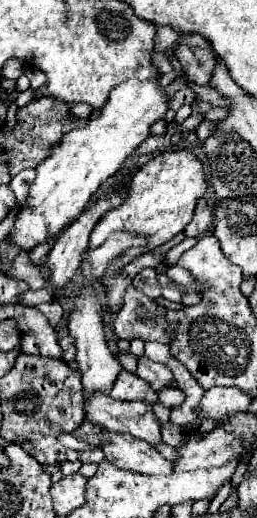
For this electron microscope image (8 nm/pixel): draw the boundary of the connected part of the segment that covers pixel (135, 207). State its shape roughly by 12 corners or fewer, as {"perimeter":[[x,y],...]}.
{"perimeter":[[189,149],[139,167],[89,249],[115,231],[157,249],[183,233],[207,181]]}

